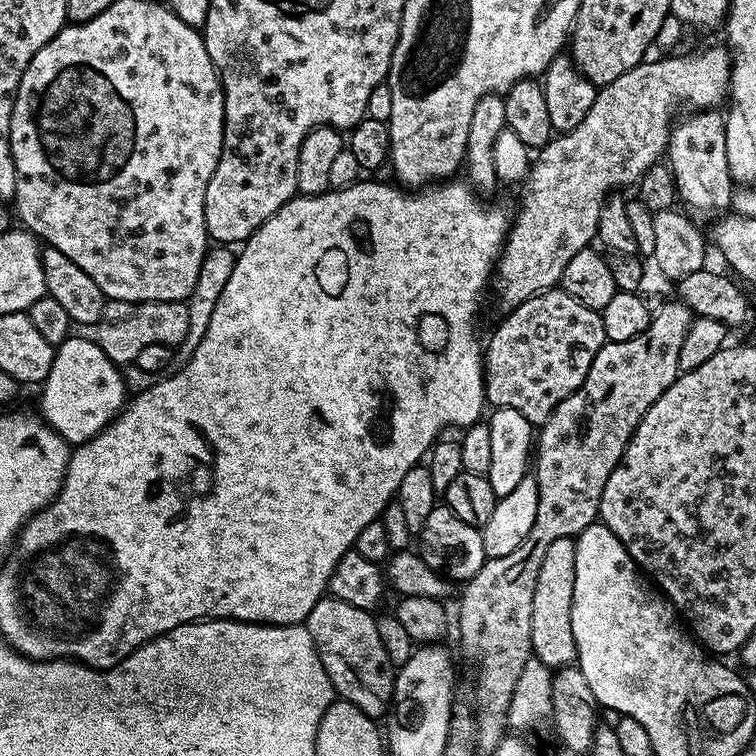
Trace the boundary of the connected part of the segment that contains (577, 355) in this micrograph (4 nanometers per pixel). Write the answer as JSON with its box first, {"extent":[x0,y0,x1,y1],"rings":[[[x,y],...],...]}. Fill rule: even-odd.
{"extent":[483,286,606,426],"rings":[[[555,286],[522,302],[503,319],[493,330],[492,337],[489,340],[487,337],[483,349],[484,399],[493,409],[518,410],[533,426],[543,426],[553,410],[582,386],[598,350],[606,342],[603,315]]]}

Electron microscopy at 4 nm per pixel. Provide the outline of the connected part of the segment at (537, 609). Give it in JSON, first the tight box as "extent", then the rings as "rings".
{"extent":[530,536,577,670],"rings":[[[563,536],[553,541],[546,550],[539,566],[537,581],[534,584],[534,596],[531,599],[530,638],[533,657],[553,670],[571,667],[576,661],[577,646],[574,642],[573,626],[570,622],[570,610],[573,606],[575,581],[575,539]]]}

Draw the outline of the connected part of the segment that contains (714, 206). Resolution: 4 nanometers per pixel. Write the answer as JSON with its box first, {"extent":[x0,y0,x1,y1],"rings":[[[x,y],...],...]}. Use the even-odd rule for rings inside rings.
{"extent":[666,110,734,213],"rings":[[[696,110],[688,115],[692,116],[675,121],[672,131],[668,134],[666,149],[666,160],[676,179],[679,199],[682,204],[684,200],[685,209],[693,208],[688,209],[693,213],[723,213],[732,208],[734,195],[734,181],[730,174],[730,166],[726,162],[724,116],[716,110]]]}

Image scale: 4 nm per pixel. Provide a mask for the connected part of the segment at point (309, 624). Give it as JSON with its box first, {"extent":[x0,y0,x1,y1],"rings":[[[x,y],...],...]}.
{"extent":[306,595,394,718],"rings":[[[325,595],[314,606],[314,610],[310,610],[306,621],[306,630],[312,639],[311,647],[316,648],[322,658],[322,666],[330,678],[335,695],[339,699],[348,700],[354,706],[358,706],[358,710],[362,710],[362,714],[373,718],[383,717],[392,703],[394,666],[386,658],[382,638],[378,638],[376,616],[358,606],[350,606],[350,602],[342,602],[338,598]]]}

